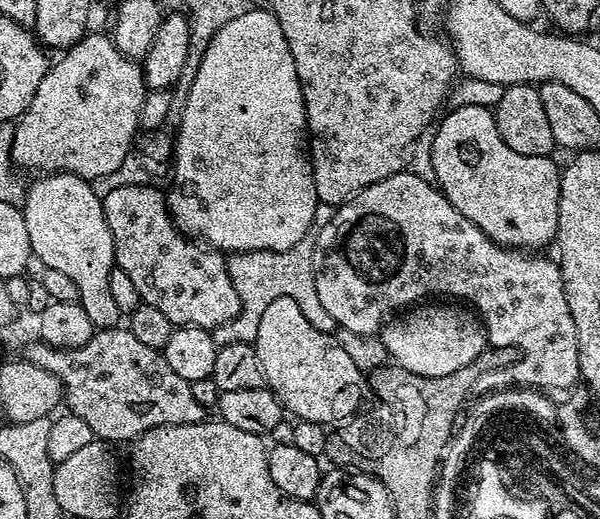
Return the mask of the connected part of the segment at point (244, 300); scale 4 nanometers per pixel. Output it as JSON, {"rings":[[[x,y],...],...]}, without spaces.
{"rings":[[[304,240],[296,247],[285,251],[247,250],[244,253],[230,253],[227,261],[231,284],[235,284],[235,292],[239,292],[241,311],[239,316],[227,320],[227,324],[219,324],[212,330],[213,339],[218,348],[239,342],[256,343],[259,332],[259,319],[263,316],[263,308],[271,304],[271,300],[279,300],[279,296],[287,296],[303,308],[303,316],[315,324],[315,328],[324,334],[333,334],[338,329],[337,322],[331,320],[327,308],[319,300],[319,292],[315,289],[315,276],[312,268],[313,243]]]}

